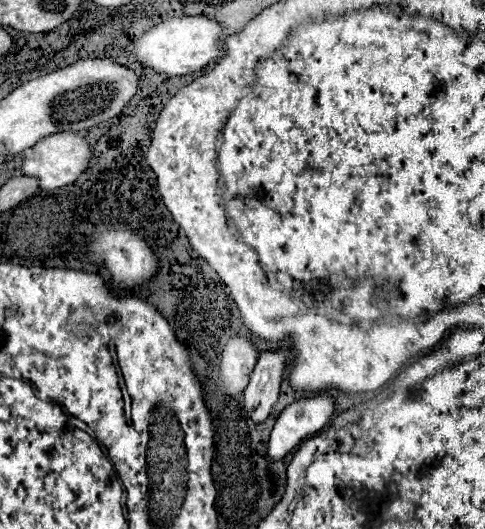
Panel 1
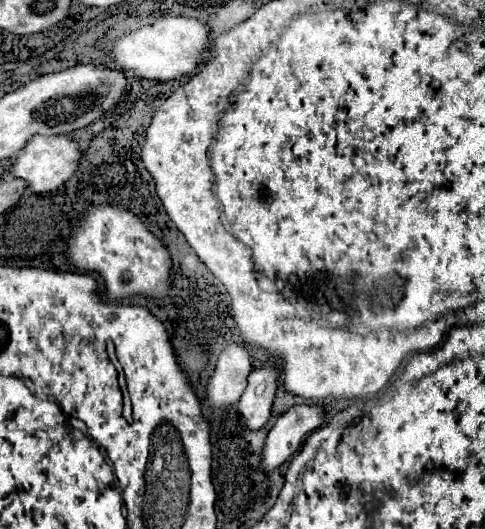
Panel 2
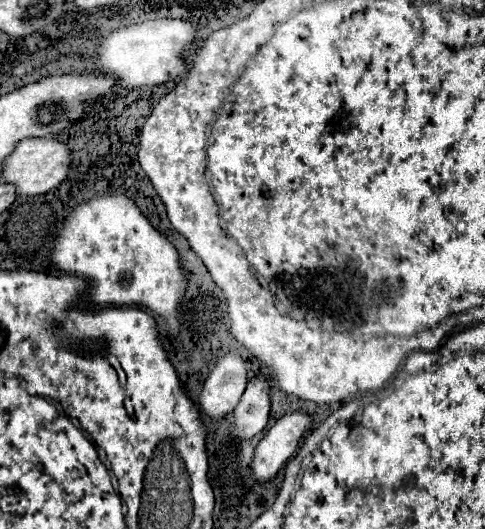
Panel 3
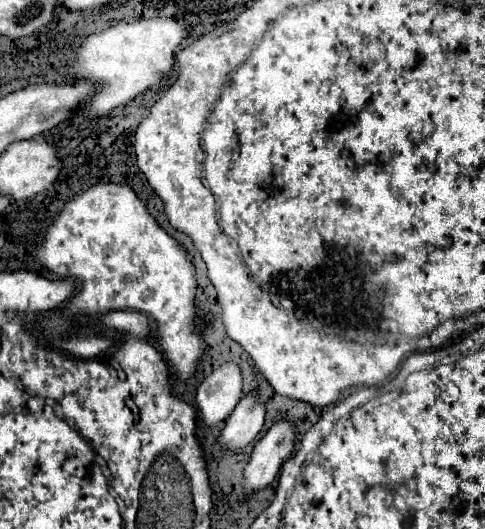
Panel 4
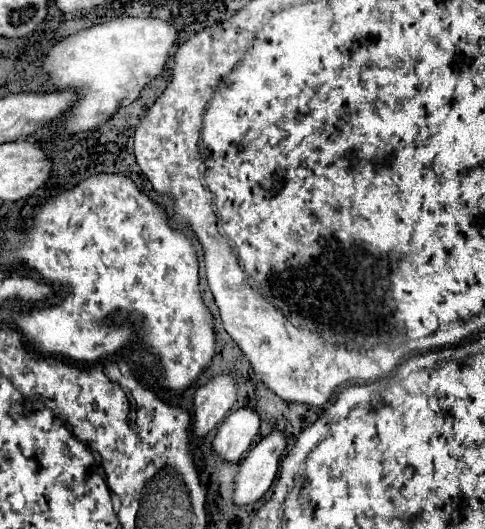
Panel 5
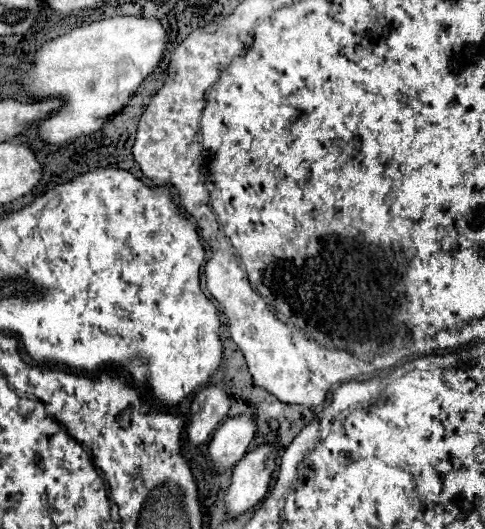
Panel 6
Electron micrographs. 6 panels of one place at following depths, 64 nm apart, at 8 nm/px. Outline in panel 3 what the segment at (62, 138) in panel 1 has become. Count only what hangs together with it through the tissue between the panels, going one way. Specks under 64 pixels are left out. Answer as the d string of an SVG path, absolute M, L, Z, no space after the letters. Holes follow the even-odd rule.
M26 138L18 142L14 152L4 160L2 178L4 184L14 184L18 196L36 196L56 188L68 174L70 152L66 144L48 138Z

